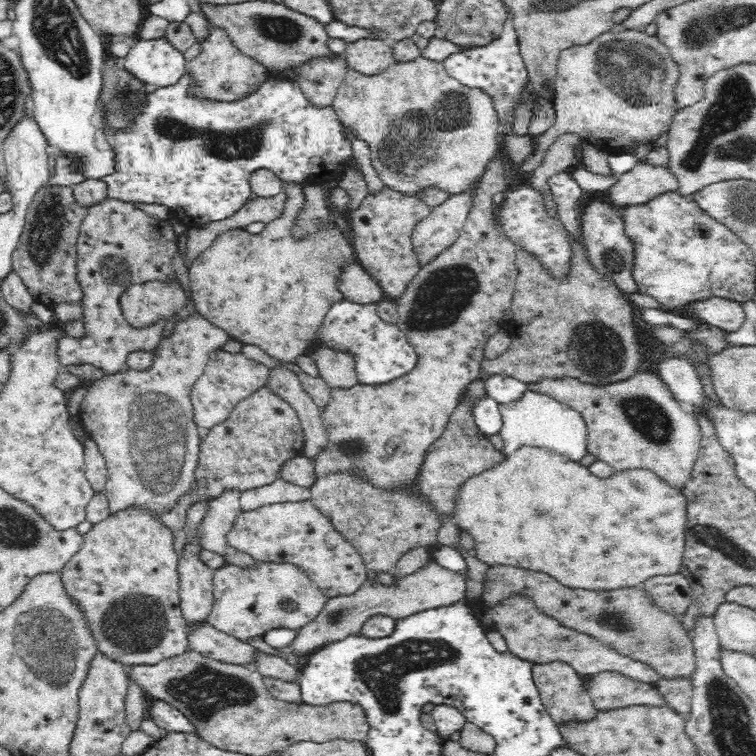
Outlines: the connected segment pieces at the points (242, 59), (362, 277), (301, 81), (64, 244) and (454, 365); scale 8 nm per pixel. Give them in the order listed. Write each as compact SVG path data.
M220 28L213 30L210 38L202 42L202 50L187 66L189 83L185 93L188 98L207 104L218 102L232 104L248 98L269 78L275 76L268 67L242 54L231 41L229 34Z
M360 264L351 267L342 276L340 291L346 293L347 300L362 304L376 303L385 297L382 287L367 275Z
M341 55L327 61L318 58L300 70L294 70L294 81L300 85L301 91L314 110L326 110L333 106L333 100L340 84L348 70Z
M48 184L38 190L29 204L20 242L14 250L12 267L22 275L37 309L60 301L83 300L83 286L78 279L78 240L89 207L78 203L72 186Z
M500 159L493 161L484 172L480 182L477 185L477 196L474 197L474 208L470 211L469 217L466 219L462 230L455 238L454 242L450 243L440 255L438 255L429 264L422 267L418 274L408 283L406 290L395 300L397 304L398 320L395 323L400 327L400 330L406 335L407 341L410 346L414 347L414 350L418 353L418 366L406 374L405 377L399 378L397 381L390 382L389 385L356 385L349 389L331 389L330 401L320 409L320 420L325 434L324 444L318 449L318 452L311 458L311 473L316 481L321 481L322 478L328 478L334 476L334 474L347 474L353 478L357 478L358 481L365 482L374 490L381 490L383 493L401 493L406 494L408 497L421 502L431 510L434 510L434 502L430 501L430 498L426 498L425 494L421 490L421 476L422 466L426 462L426 454L429 453L430 446L433 446L434 442L437 442L442 438L442 434L445 433L446 426L449 425L450 418L454 414L454 410L457 408L458 402L456 396L458 391L468 383L472 383L482 377L480 361L485 356L486 344L489 338L492 338L500 330L500 326L504 324L504 314L506 310L511 308L514 292L516 292L515 278L517 275L515 262L518 258L518 253L515 248L506 240L503 240L502 236L499 236L499 232L495 228L495 216L493 215L494 204L492 203L492 196L496 193L506 192L511 186L506 181L505 167L502 165Z

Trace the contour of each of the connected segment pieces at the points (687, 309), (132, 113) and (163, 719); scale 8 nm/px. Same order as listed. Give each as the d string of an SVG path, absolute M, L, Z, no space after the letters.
M719 296L689 302L678 308L678 314L731 331L738 330L745 320L742 302Z
M107 56L102 70L102 84L97 96L98 106L104 114L104 129L108 135L130 133L137 126L137 119L142 117L144 110L150 104L150 94L158 87L142 81L134 72L118 66L114 56Z
M154 700L150 706L150 718L161 728L170 733L198 735L196 725L175 706L164 701Z

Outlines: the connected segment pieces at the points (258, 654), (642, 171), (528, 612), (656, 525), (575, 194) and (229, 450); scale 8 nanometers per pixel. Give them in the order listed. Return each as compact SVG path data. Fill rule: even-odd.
M255 649L251 652L252 660L246 667L254 673L262 676L263 679L282 679L291 681L299 679L299 668L294 668L290 660L278 652L264 652L264 650Z
M639 162L630 172L619 177L619 182L606 196L615 206L622 207L630 203L648 202L678 188L678 177L668 163Z
M514 599L497 613L486 612L479 607L478 617L487 629L499 631L507 642L511 653L519 658L535 664L548 665L552 662L567 663L578 675L598 675L601 673L617 673L626 679L644 683L658 682L659 677L646 665L634 662L613 650L603 648L598 642L584 635L564 629L558 622L542 617L526 599Z
M520 447L503 458L494 469L481 472L468 477L456 489L453 496L453 505L449 516L459 528L473 542L474 558L483 565L510 565L526 570L543 572L553 576L564 586L573 589L586 589L593 591L608 591L638 587L645 580L658 576L670 576L680 572L680 563L684 550L684 527L687 515L688 499L682 487L674 486L662 475L648 469L617 470L609 477L599 477L580 462L574 461L566 455L552 453L544 449L531 449Z
M560 171L546 177L546 185L553 196L556 211L570 232L577 236L579 216L583 197L583 191L574 181L574 177L567 171Z
M260 388L246 401L236 405L224 422L205 431L195 474L195 480L205 478L205 489L191 489L172 512L158 518L158 524L176 535L183 530L186 505L198 498L198 494L217 497L226 487L241 491L260 488L276 479L275 470L285 460L302 455L303 428L297 412L290 404Z

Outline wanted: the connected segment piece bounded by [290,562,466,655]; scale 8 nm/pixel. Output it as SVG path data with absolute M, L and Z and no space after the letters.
M436 562L425 564L410 574L398 573L394 566L391 573L392 578L388 584L367 576L352 594L326 597L316 618L296 631L296 638L290 645L293 652L296 655L306 654L324 643L357 635L365 623L376 616L388 616L394 621L402 621L426 610L454 605L466 594L466 584L462 579Z

